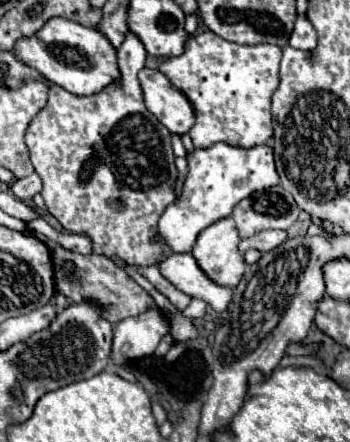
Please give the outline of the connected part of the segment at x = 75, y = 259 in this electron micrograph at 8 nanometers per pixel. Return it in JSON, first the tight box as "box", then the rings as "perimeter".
{"box":[52,246,156,324],"perimeter":[[[56,246],[52,250],[52,272],[56,292],[64,294],[72,302],[96,300],[104,308],[104,316],[114,324],[128,316],[136,316],[150,306],[156,306],[154,300],[136,284],[136,280],[132,280],[106,256],[74,256],[74,252],[66,250],[64,246]]]}

